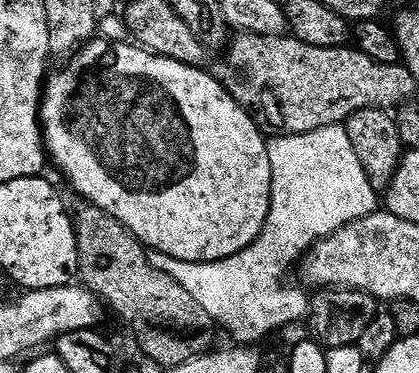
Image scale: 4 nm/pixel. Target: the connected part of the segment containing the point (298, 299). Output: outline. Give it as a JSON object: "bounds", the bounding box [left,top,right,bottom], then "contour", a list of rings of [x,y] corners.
{"bounds":[151,125,377,344],"contour":[[[346,125],[321,128],[308,134],[280,134],[268,141],[267,151],[271,165],[271,211],[253,245],[220,262],[182,262],[173,256],[151,254],[153,268],[161,268],[161,272],[173,276],[173,280],[177,280],[177,284],[181,284],[181,288],[185,288],[185,292],[209,312],[216,327],[220,331],[228,330],[239,344],[259,344],[255,342],[302,318],[304,321],[311,313],[311,298],[306,289],[294,290],[287,286],[287,273],[291,269],[292,273],[302,263],[303,255],[315,243],[377,210],[377,191],[369,184],[369,176],[365,176],[357,152],[353,152],[353,140],[349,140]]]}

